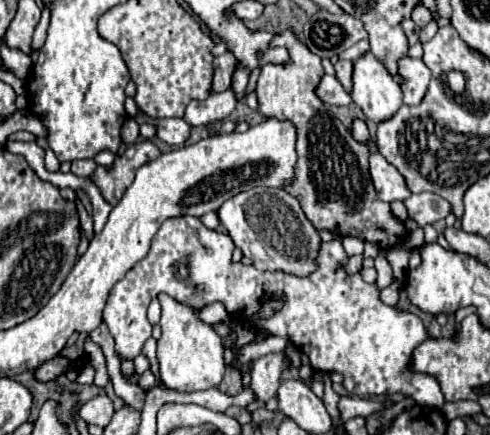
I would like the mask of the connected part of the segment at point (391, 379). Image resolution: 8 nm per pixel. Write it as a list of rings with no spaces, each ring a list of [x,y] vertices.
[[[178,216],[178,218],[168,218],[156,236],[152,238],[152,248],[144,260],[140,260],[120,282],[114,284],[110,298],[104,308],[104,322],[110,328],[110,334],[116,342],[116,354],[122,360],[134,360],[140,352],[144,342],[152,336],[152,324],[146,318],[148,304],[154,296],[160,292],[166,292],[168,296],[188,302],[196,308],[204,308],[206,304],[214,300],[222,300],[226,304],[226,310],[234,314],[236,318],[244,320],[250,314],[254,314],[260,308],[262,300],[272,298],[272,294],[282,294],[284,296],[284,306],[278,310],[272,318],[258,320],[256,328],[258,330],[268,330],[272,336],[286,336],[292,340],[294,346],[302,346],[302,352],[310,358],[310,364],[314,370],[320,372],[340,372],[344,376],[344,388],[348,394],[368,398],[368,396],[380,396],[380,394],[404,394],[414,398],[422,406],[432,406],[432,408],[442,408],[444,406],[444,396],[440,390],[438,380],[434,376],[424,374],[424,372],[414,372],[410,368],[412,364],[412,352],[418,344],[424,340],[432,338],[422,324],[422,320],[416,314],[410,314],[406,310],[400,310],[396,306],[386,306],[380,300],[380,288],[376,284],[368,284],[362,280],[360,274],[348,276],[344,268],[340,266],[346,262],[346,252],[340,244],[340,240],[332,242],[322,242],[320,254],[318,254],[318,270],[306,278],[298,278],[292,274],[284,272],[260,272],[254,266],[244,266],[242,262],[232,262],[232,250],[234,242],[230,240],[228,234],[208,230],[198,218],[194,216]]]

